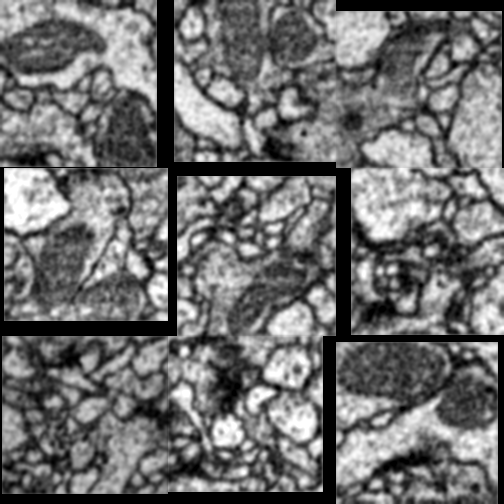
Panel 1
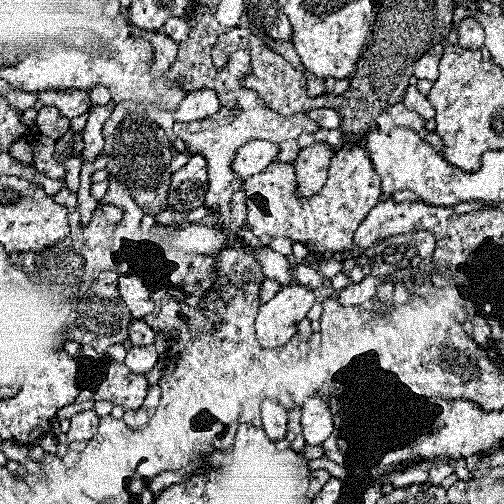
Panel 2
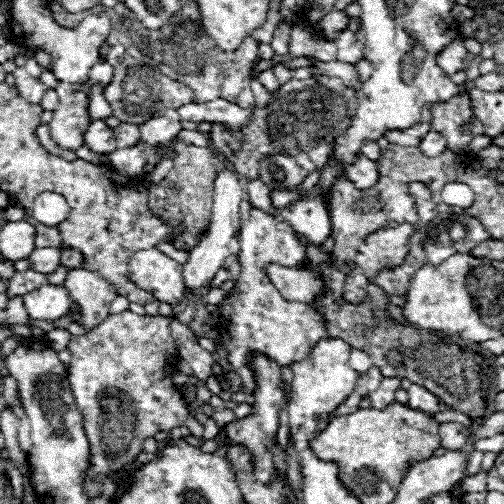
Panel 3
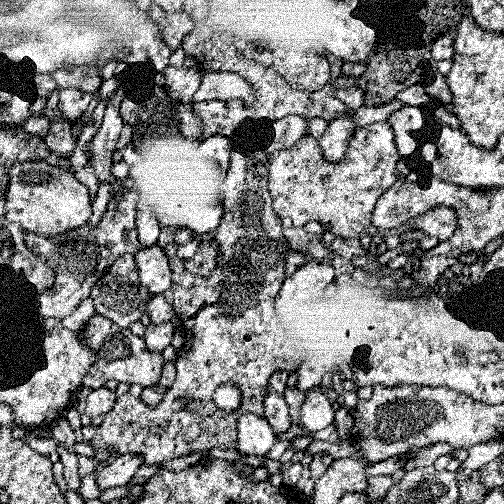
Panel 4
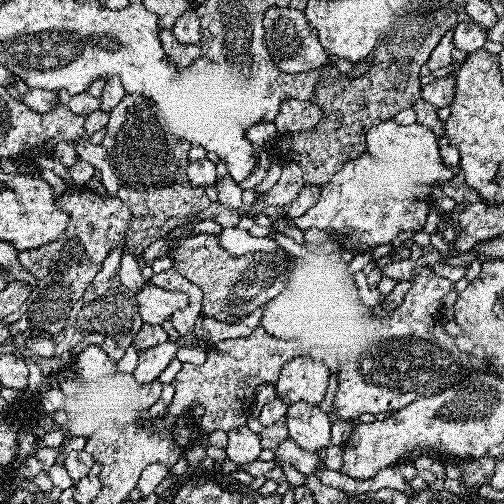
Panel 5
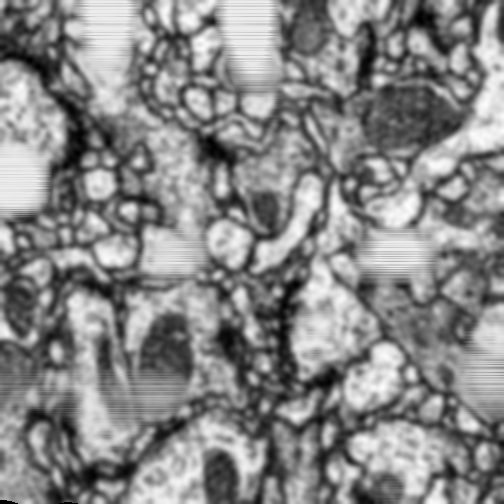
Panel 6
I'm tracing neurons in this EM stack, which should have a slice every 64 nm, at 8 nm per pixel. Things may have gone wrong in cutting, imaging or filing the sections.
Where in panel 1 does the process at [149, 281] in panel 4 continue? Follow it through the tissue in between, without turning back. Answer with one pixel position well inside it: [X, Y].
[163, 291]

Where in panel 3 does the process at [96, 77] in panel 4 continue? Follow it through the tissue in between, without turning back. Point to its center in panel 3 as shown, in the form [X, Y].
[350, 51]

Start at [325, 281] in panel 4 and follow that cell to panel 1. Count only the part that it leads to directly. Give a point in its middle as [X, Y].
[294, 325]

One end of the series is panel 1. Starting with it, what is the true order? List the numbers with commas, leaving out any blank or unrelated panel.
1, 5, 6, 3, 2, 4

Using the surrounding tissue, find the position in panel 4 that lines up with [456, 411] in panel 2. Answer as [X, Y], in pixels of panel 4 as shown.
[457, 399]

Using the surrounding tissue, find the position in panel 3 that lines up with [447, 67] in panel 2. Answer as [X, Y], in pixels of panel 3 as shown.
[420, 416]

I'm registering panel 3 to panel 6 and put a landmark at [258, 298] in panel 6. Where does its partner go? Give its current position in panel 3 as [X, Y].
[195, 321]

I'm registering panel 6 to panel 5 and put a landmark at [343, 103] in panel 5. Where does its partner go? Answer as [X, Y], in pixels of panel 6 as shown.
[433, 318]

